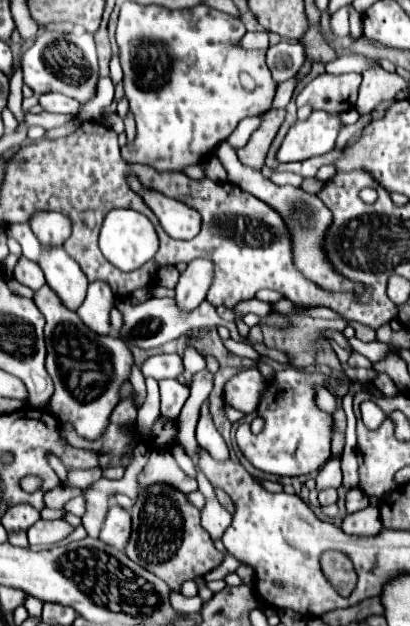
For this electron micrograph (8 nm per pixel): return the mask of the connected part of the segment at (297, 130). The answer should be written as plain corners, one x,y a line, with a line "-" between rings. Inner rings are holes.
313,111
307,121
297,121
289,129
277,153
277,159
281,163
287,163
287,161
305,161
309,157
323,155
335,147
335,139
341,127
343,123
339,115

